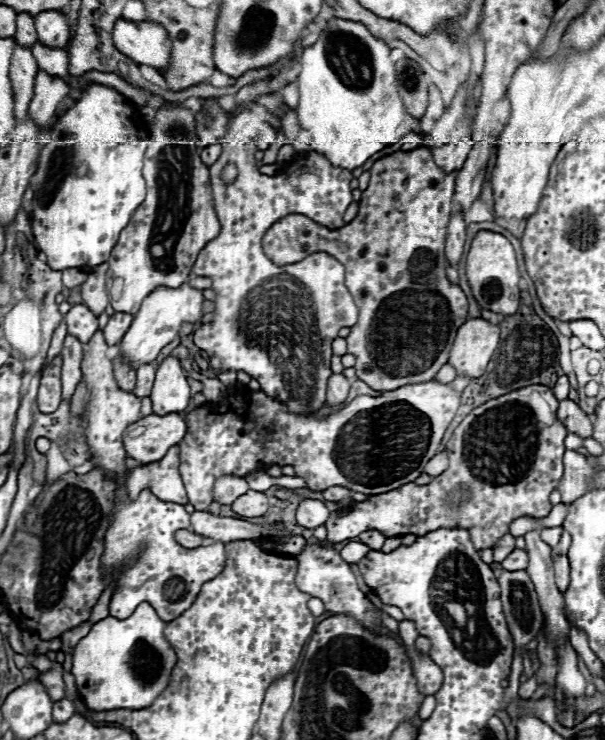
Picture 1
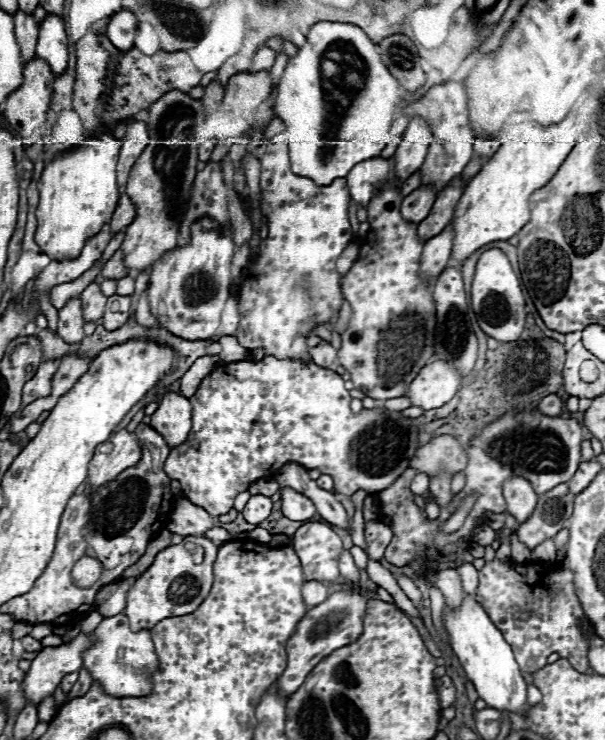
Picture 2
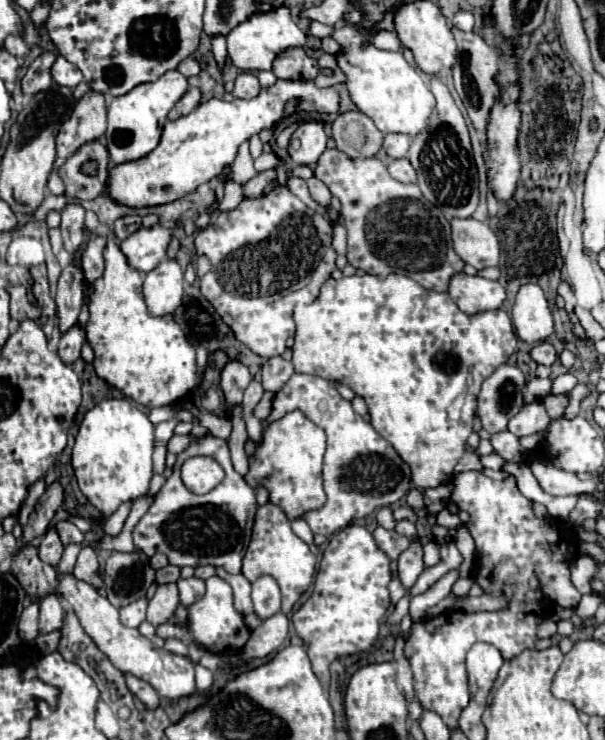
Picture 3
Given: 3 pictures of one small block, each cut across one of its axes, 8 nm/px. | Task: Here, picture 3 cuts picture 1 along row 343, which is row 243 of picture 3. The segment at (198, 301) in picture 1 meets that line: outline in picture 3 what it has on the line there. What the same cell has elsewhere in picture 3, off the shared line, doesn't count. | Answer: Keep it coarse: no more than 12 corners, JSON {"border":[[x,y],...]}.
{"border":[[174,226],[140,228],[120,242],[132,268],[166,260]]}

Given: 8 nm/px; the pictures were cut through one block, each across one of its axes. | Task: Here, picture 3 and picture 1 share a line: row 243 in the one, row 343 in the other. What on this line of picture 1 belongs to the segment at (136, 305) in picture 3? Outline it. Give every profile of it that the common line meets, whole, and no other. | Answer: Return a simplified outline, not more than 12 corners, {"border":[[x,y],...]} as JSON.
{"border":[[114,312],[104,326],[108,346],[120,344],[132,314]]}

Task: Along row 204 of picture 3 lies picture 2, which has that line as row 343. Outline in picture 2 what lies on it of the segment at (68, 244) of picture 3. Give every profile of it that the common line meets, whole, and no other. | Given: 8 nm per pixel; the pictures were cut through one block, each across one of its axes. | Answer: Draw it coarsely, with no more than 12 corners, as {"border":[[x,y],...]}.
{"border":[[80,298],[60,308],[58,336],[80,344],[84,320]]}

